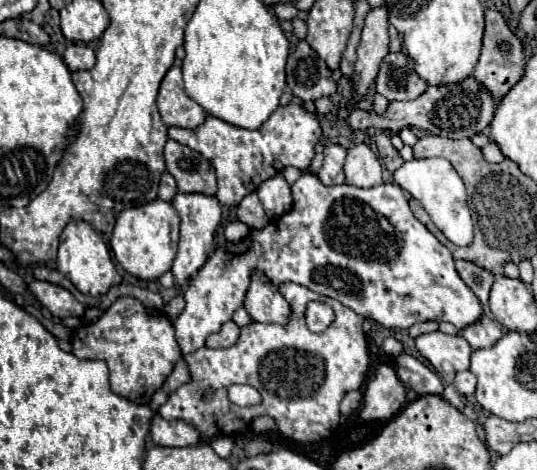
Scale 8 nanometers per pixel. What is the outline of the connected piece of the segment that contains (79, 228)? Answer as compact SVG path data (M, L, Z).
M74 220L70 222L62 236L60 236L60 248L58 248L58 260L56 260L56 268L60 274L64 274L82 294L88 296L102 296L112 288L114 276L116 276L116 266L112 262L110 250L104 244L104 240L96 234L96 230L82 220Z

